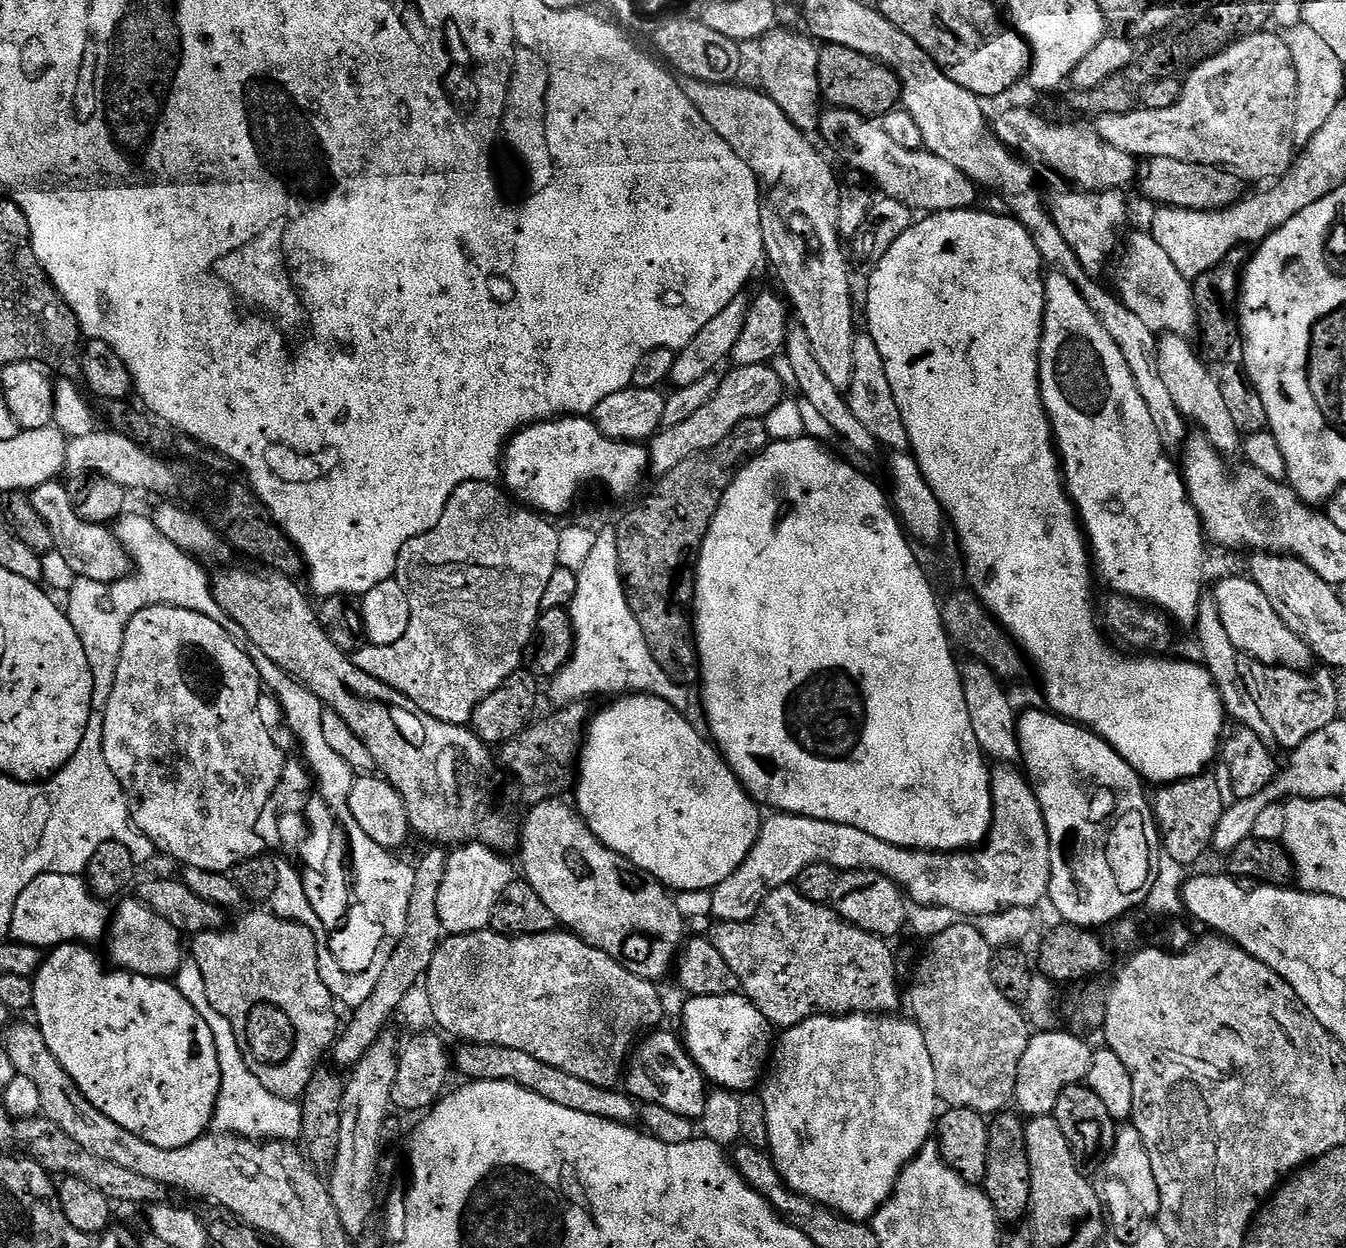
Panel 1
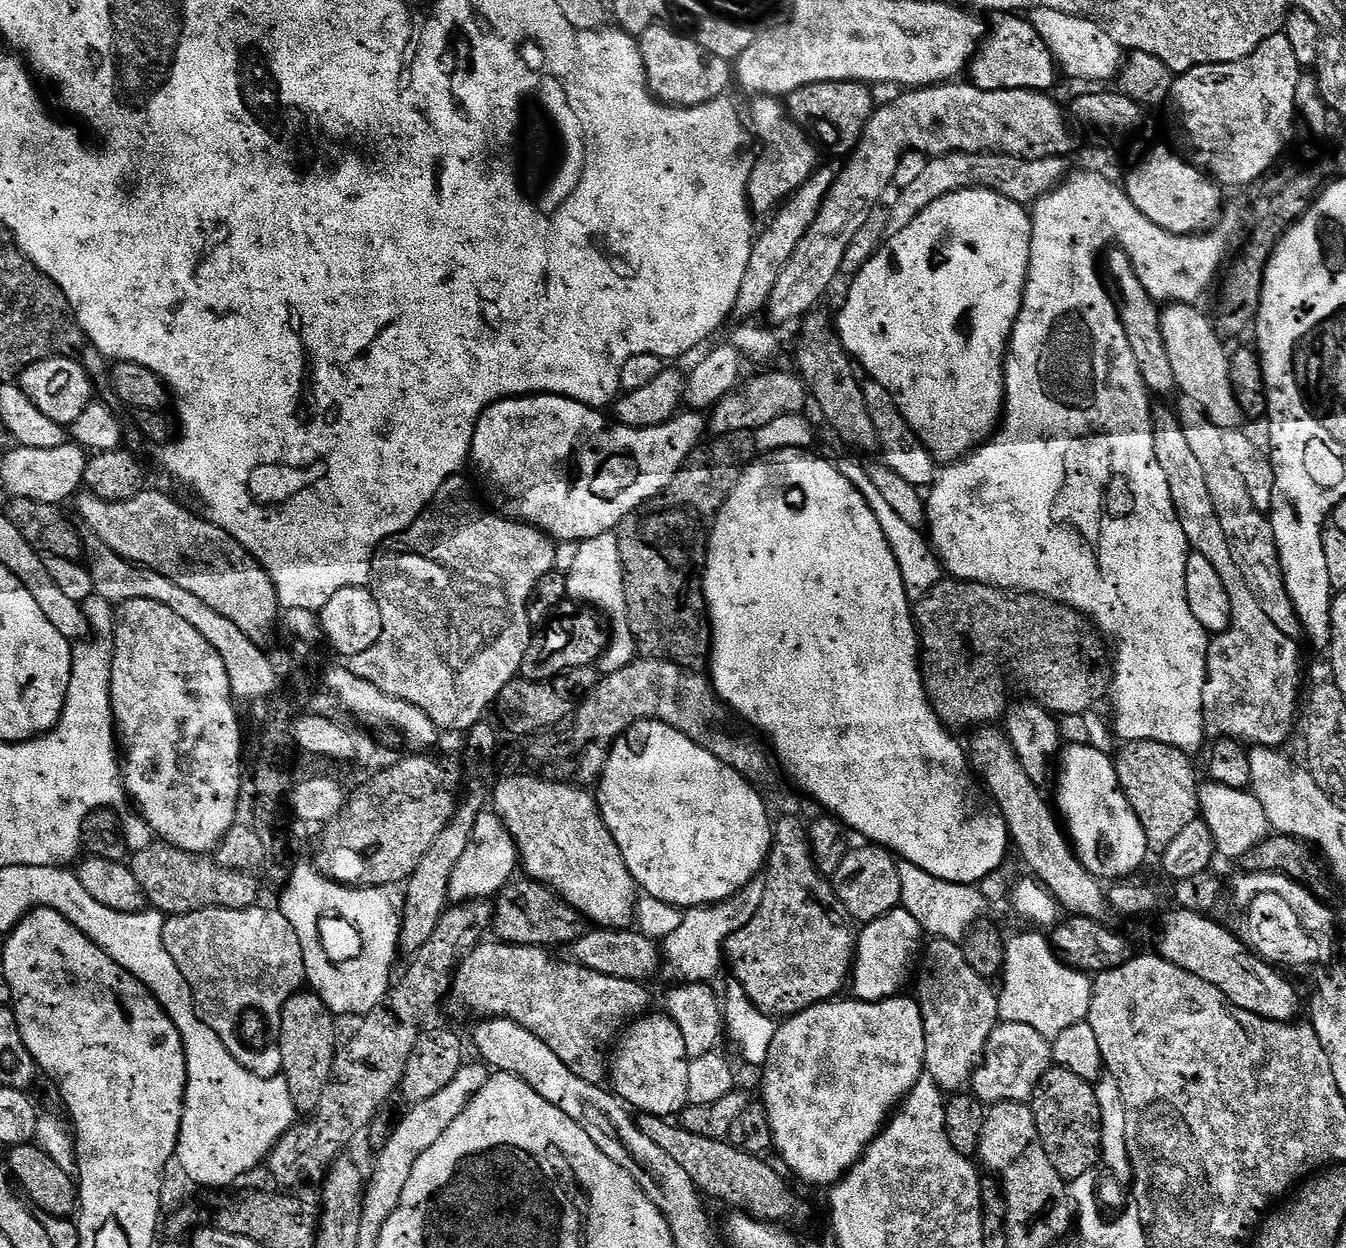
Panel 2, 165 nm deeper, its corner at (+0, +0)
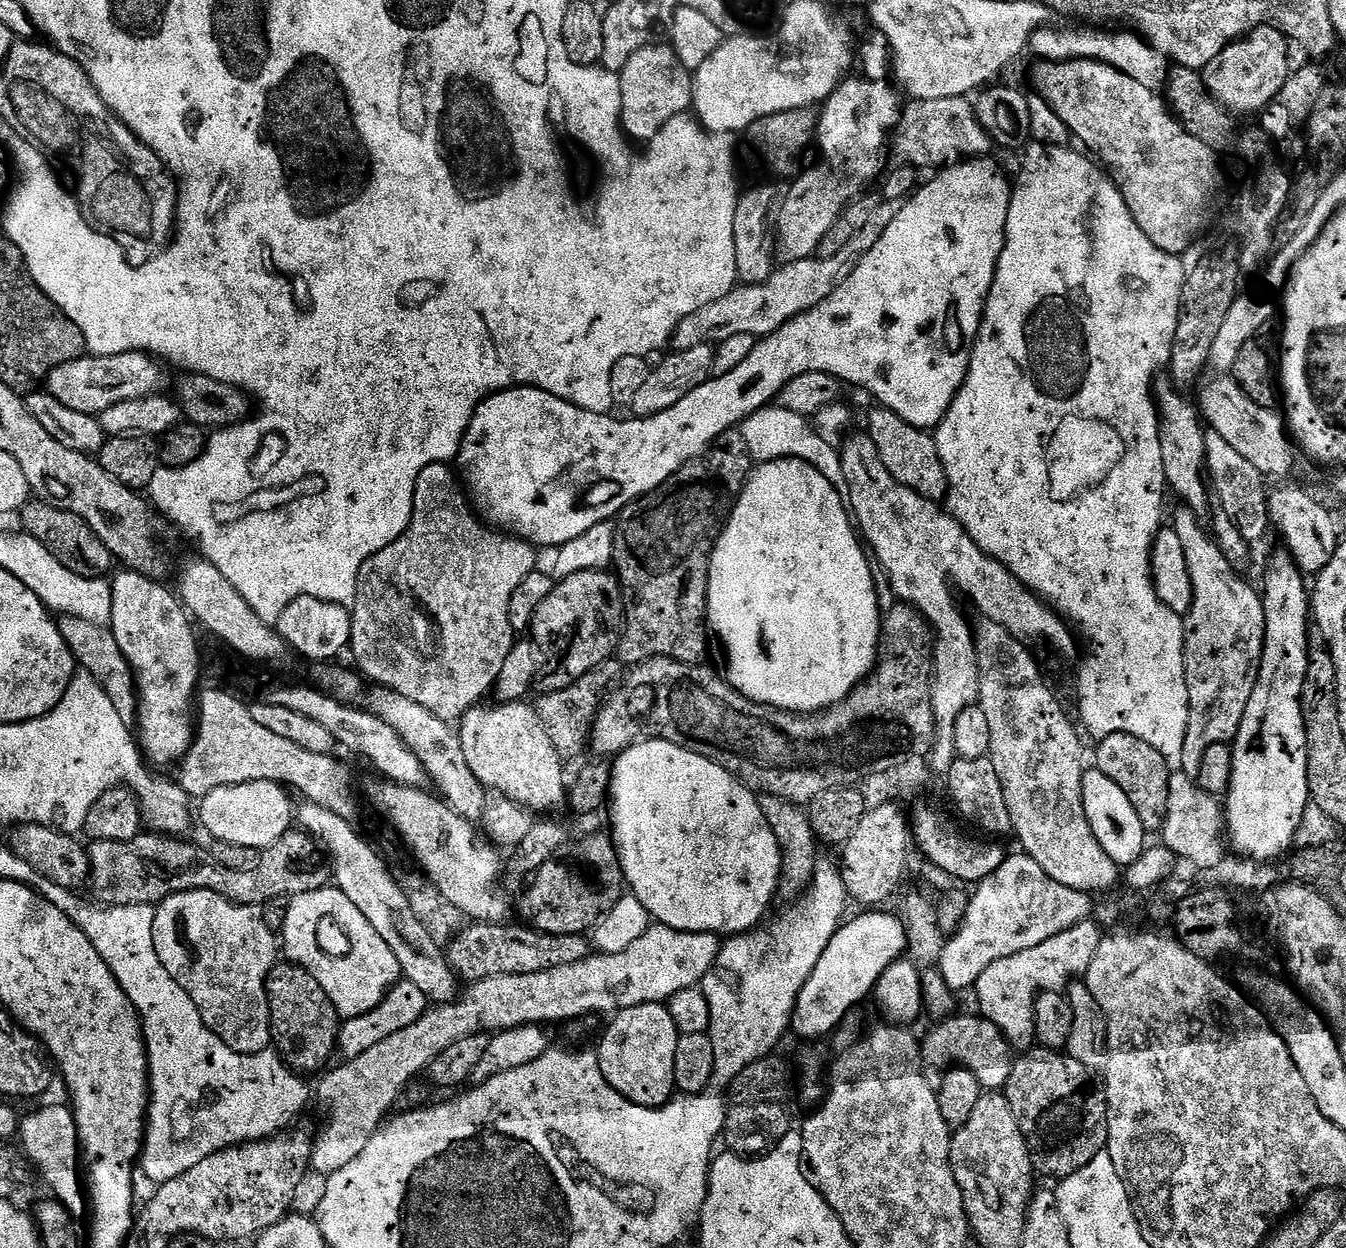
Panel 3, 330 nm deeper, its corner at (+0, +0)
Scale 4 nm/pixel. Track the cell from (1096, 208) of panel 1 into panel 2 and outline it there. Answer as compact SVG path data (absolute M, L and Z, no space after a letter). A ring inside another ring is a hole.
M1113 247L1107 256L1108 272L1112 277L1107 278L1106 288L1111 295L1112 305L1116 308L1118 318L1126 330L1126 338L1130 342L1130 350L1132 350L1135 362L1138 363L1138 370L1142 374L1144 385L1153 395L1164 396L1171 391L1174 392L1177 389L1174 371L1166 354L1166 342L1162 342L1161 309L1157 301L1152 300L1139 282L1131 266L1130 258L1121 248Z

